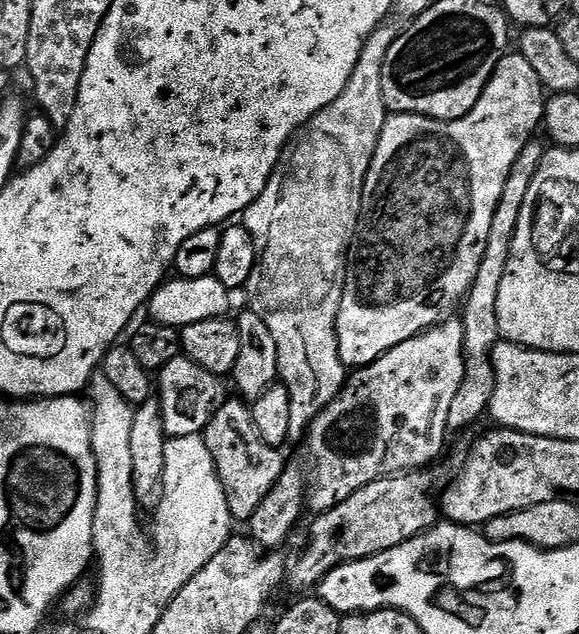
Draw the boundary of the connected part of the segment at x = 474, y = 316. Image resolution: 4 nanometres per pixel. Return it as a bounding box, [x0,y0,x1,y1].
[447,137,547,432]

